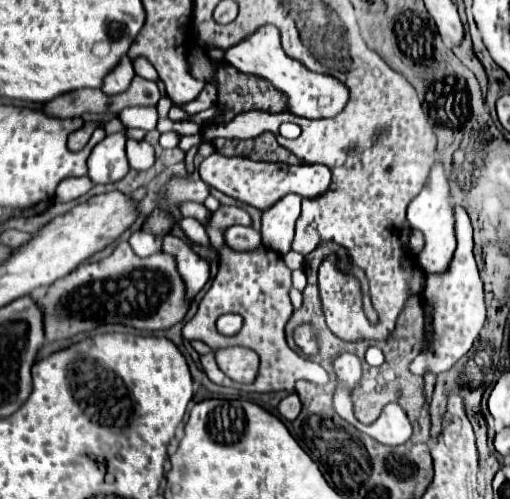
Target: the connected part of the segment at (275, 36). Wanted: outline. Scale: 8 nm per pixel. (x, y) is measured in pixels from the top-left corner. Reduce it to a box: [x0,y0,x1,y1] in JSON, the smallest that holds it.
[223,25,349,119]

